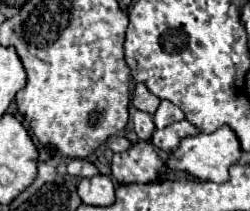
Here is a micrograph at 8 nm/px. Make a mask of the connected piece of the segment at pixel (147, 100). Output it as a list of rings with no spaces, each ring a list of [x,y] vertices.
[[[137,83],[135,87],[135,93],[133,93],[133,101],[131,101],[139,111],[145,111],[145,113],[155,113],[157,107],[159,107],[159,97],[155,97],[143,83]]]

